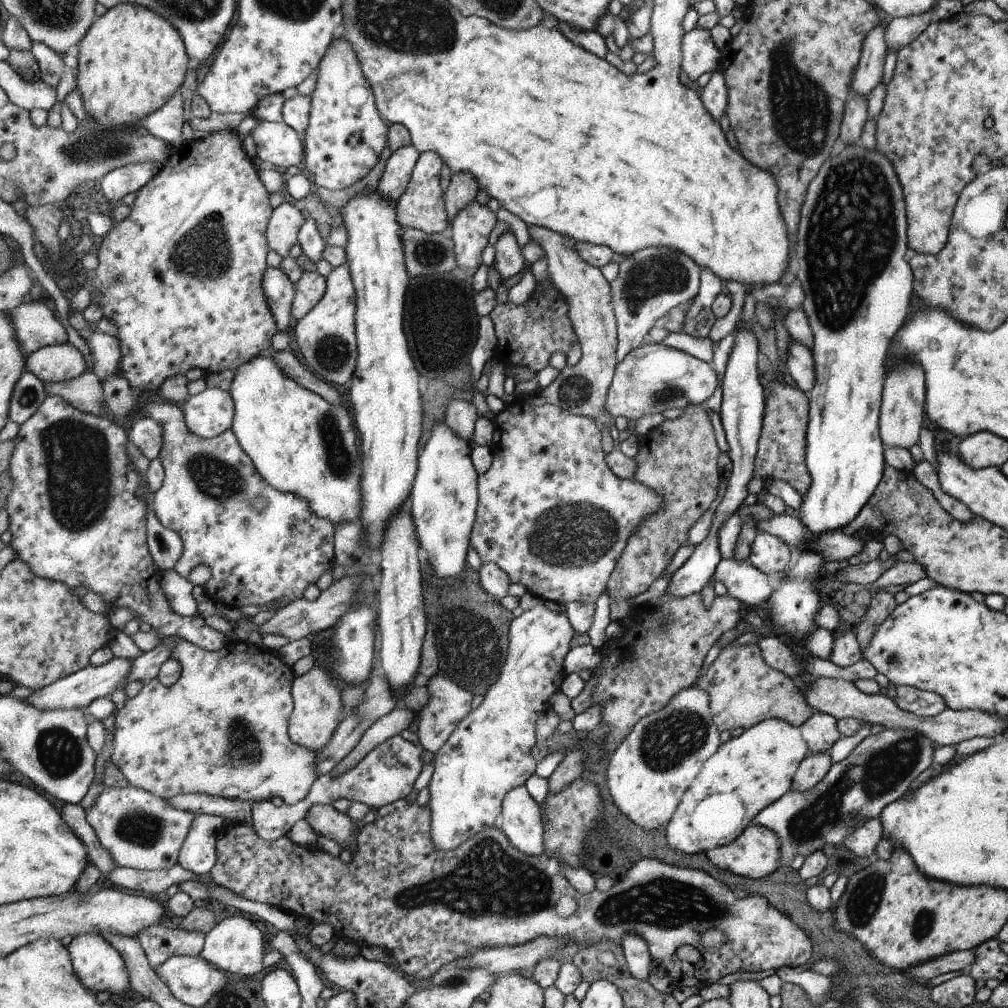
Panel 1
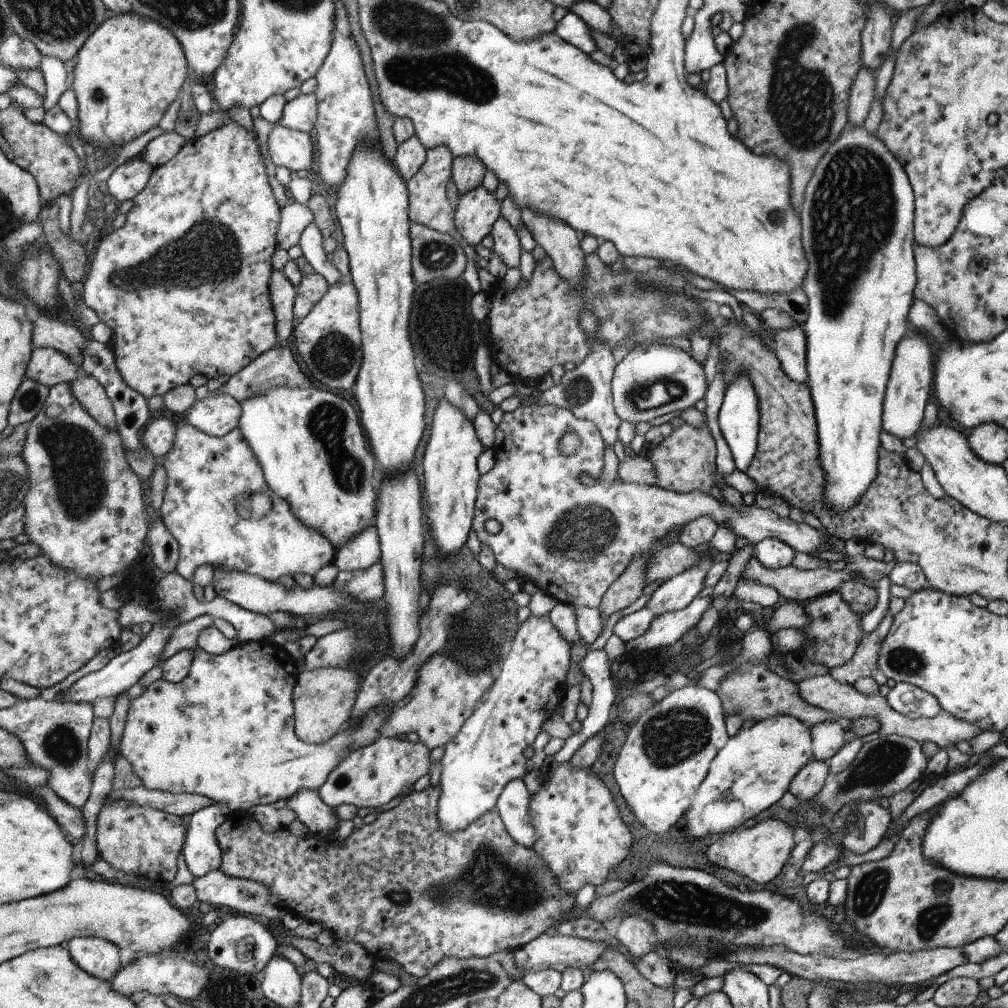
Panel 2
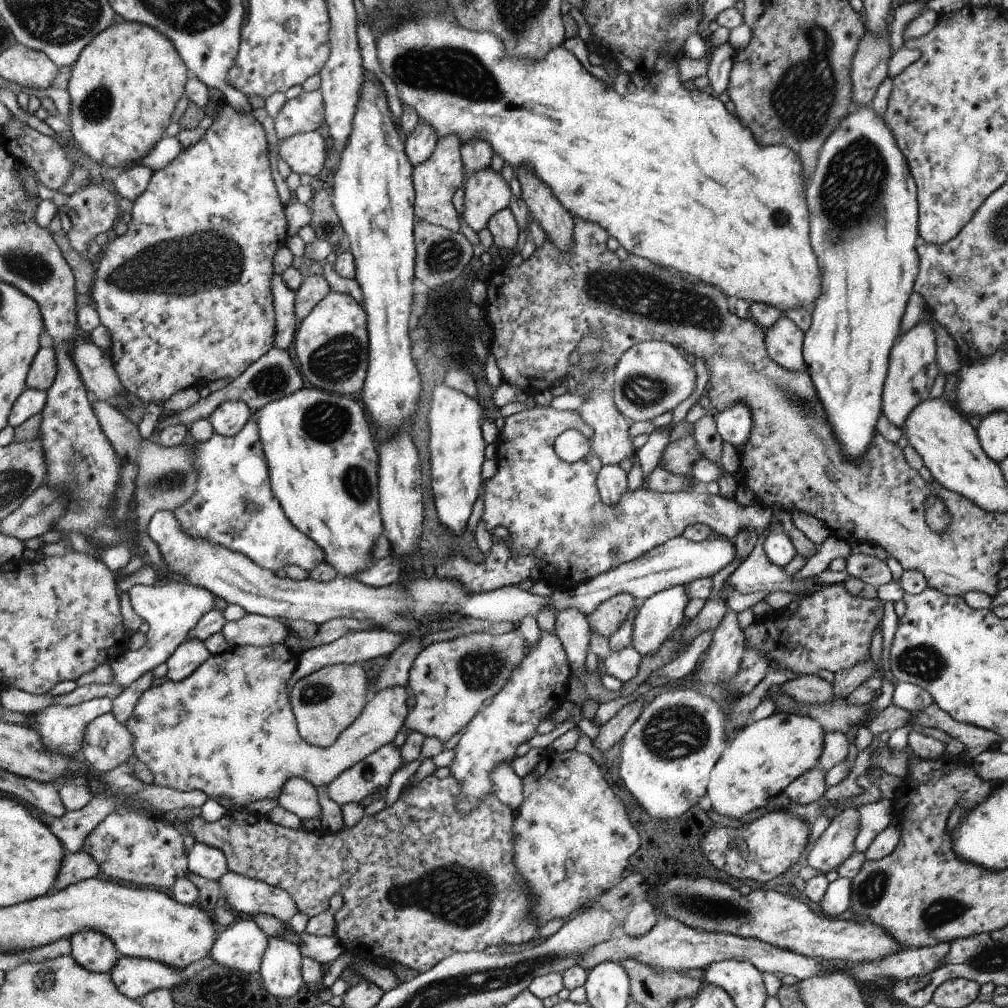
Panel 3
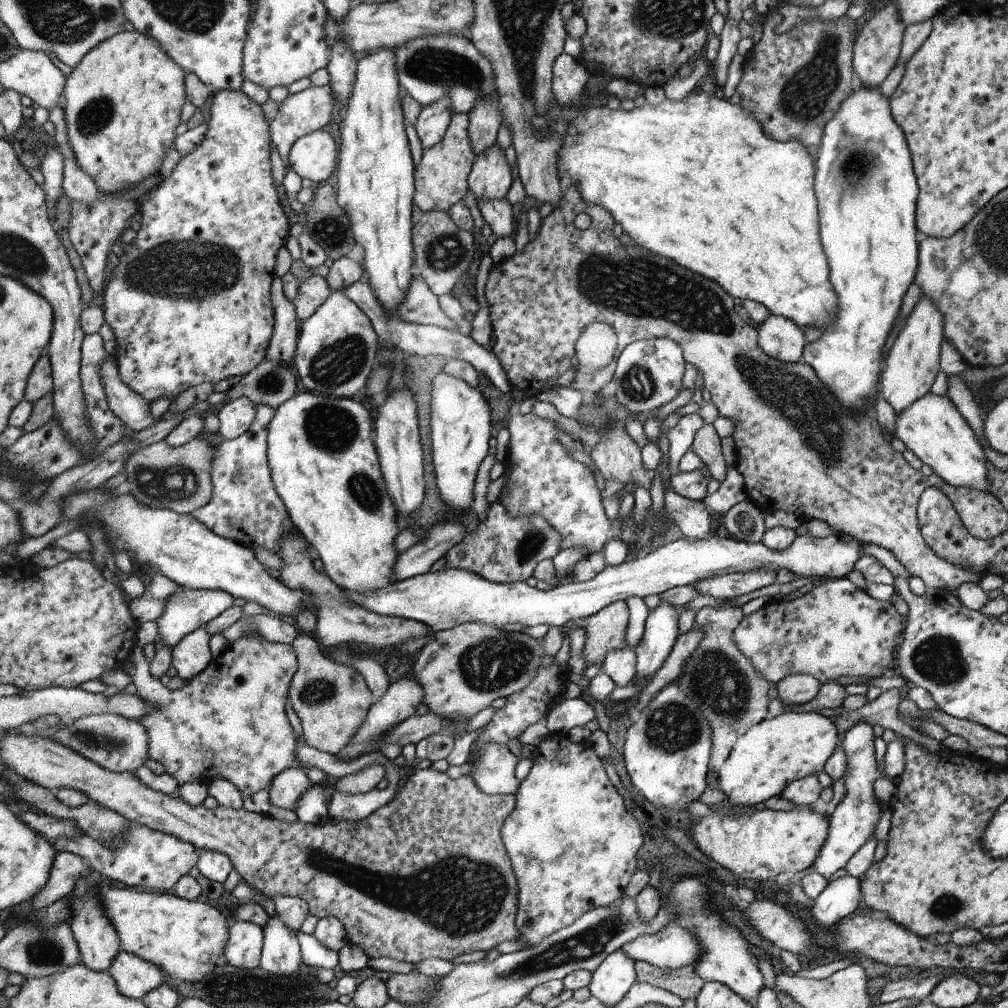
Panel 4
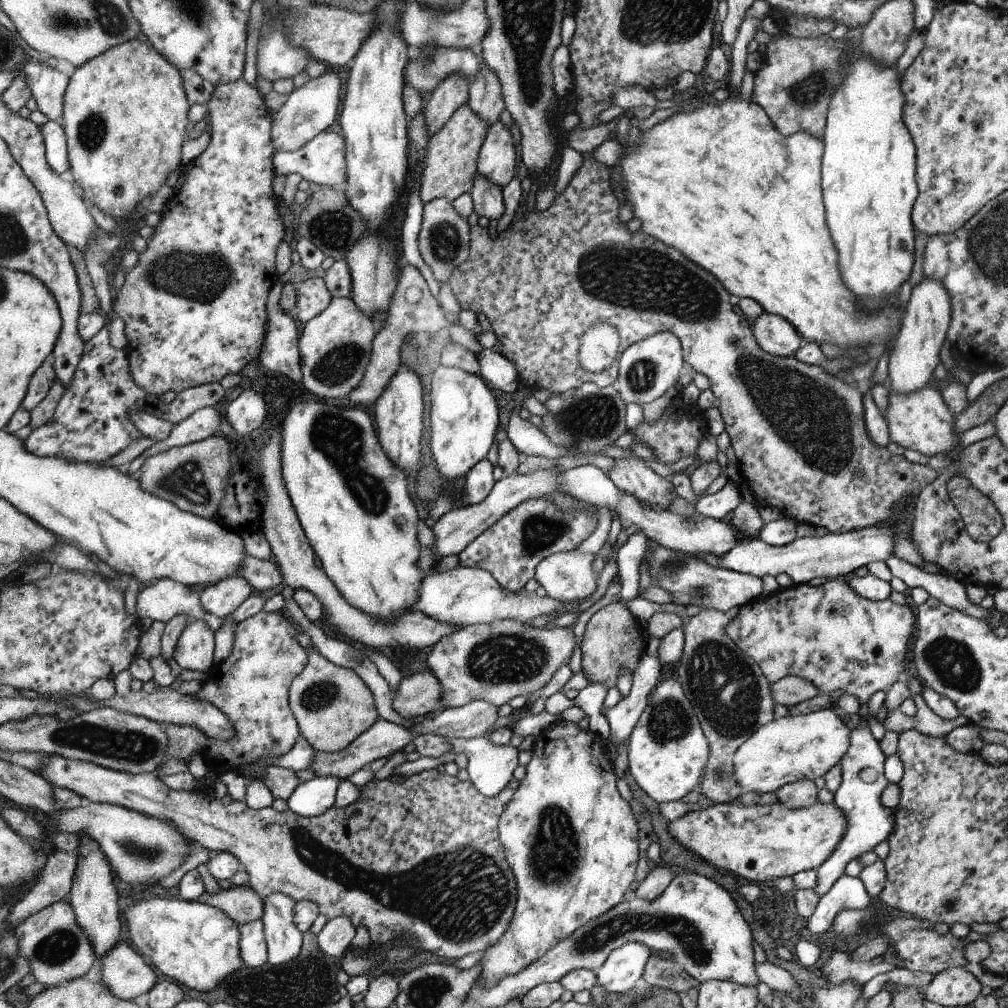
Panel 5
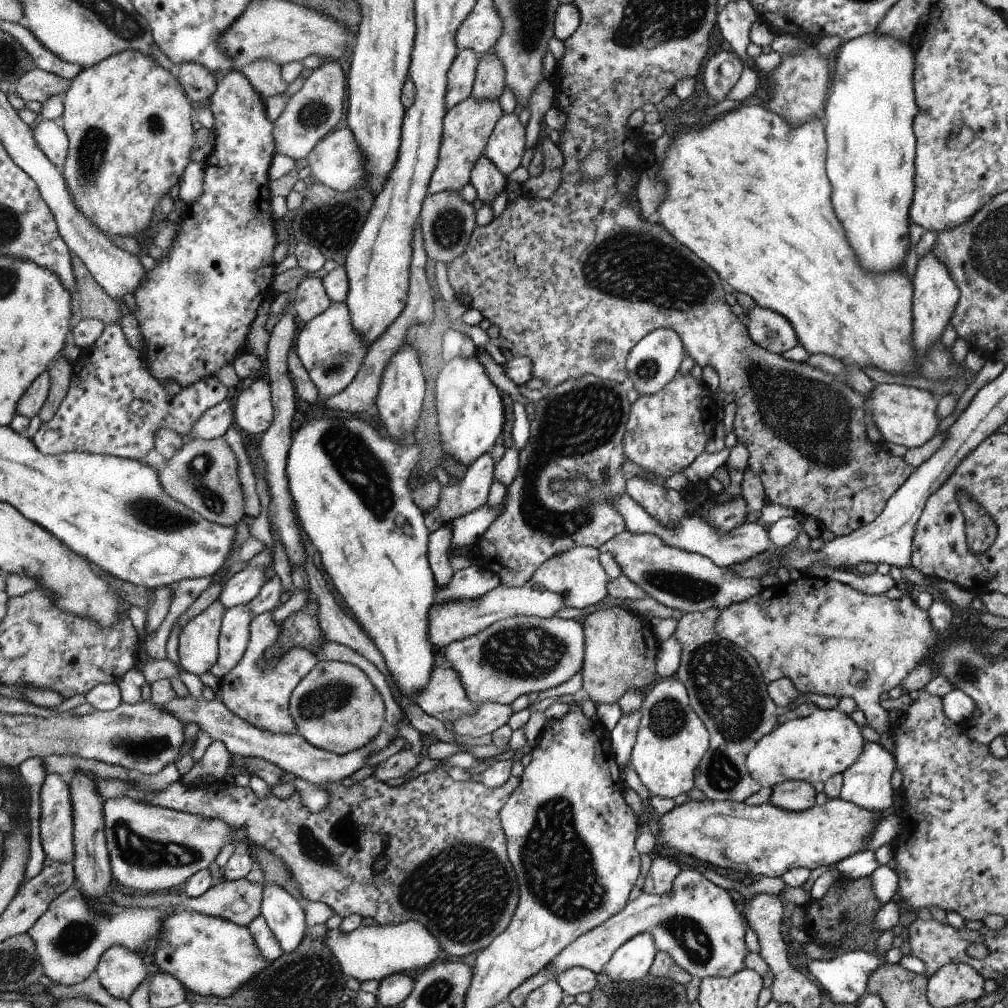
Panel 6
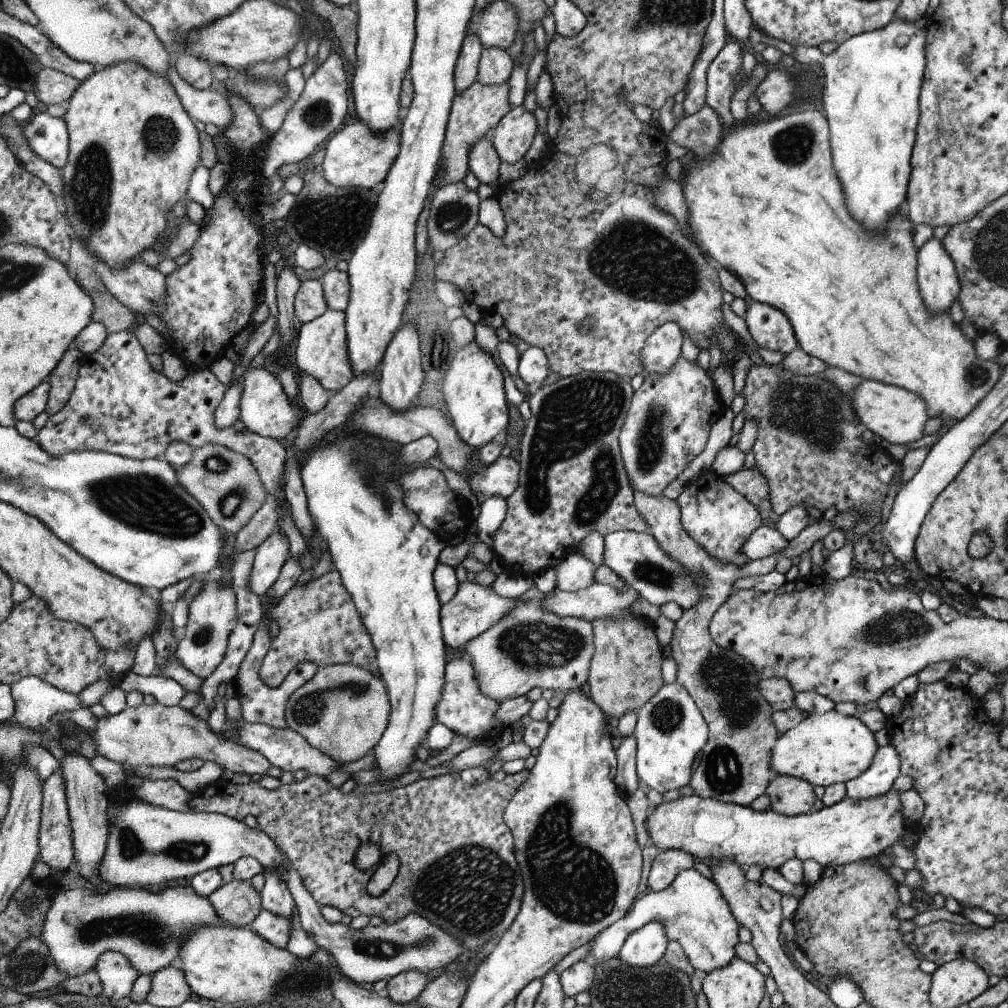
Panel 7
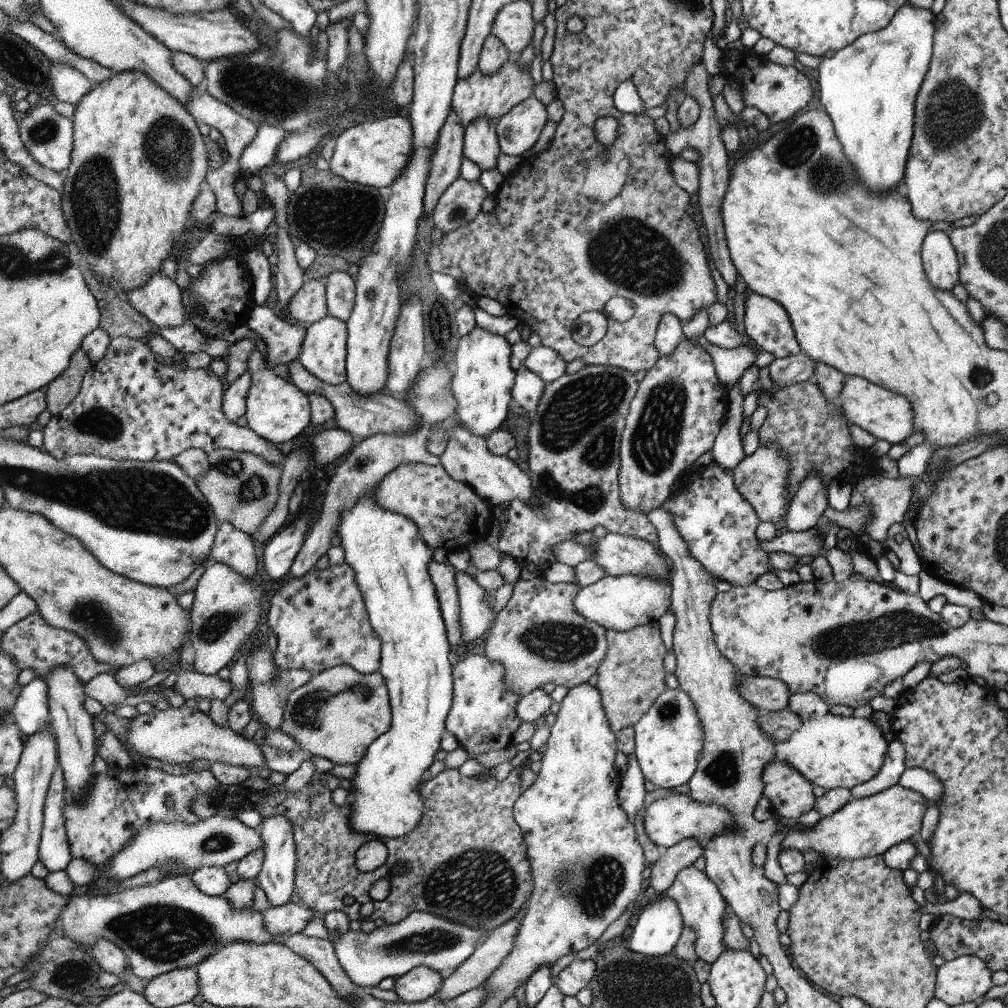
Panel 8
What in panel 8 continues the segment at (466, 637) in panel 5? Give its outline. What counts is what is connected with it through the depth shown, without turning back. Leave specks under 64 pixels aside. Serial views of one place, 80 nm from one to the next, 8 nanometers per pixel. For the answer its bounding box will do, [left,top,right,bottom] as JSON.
[485,576,610,696]

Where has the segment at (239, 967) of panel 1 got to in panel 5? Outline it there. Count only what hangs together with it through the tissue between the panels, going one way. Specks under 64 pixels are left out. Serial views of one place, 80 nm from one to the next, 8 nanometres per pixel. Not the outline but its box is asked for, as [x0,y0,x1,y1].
[239,919,269,967]

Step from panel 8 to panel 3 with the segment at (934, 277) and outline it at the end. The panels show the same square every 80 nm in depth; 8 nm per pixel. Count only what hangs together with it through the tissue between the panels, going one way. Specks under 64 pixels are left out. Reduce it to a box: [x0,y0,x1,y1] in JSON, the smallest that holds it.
[884,320,938,430]

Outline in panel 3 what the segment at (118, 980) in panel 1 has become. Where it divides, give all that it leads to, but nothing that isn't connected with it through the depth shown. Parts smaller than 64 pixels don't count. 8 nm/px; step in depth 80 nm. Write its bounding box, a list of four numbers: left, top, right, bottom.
[71,929,120,973]

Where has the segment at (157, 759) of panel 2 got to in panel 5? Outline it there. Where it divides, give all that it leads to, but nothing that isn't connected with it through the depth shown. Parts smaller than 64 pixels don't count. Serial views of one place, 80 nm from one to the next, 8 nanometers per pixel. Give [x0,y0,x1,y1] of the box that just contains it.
[164,611,451,783]

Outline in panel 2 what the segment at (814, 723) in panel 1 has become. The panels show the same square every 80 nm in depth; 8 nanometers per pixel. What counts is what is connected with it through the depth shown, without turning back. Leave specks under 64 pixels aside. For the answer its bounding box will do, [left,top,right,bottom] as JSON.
[811,721,846,761]

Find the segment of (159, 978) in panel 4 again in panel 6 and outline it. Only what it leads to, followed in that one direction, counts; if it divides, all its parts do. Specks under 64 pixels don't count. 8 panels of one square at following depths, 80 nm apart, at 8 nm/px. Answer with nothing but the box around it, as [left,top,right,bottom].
[96,946,154,1001]

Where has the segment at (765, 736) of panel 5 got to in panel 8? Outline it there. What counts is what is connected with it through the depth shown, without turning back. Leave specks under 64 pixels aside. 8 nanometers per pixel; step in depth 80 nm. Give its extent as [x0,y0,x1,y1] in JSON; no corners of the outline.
[775,712,890,791]

